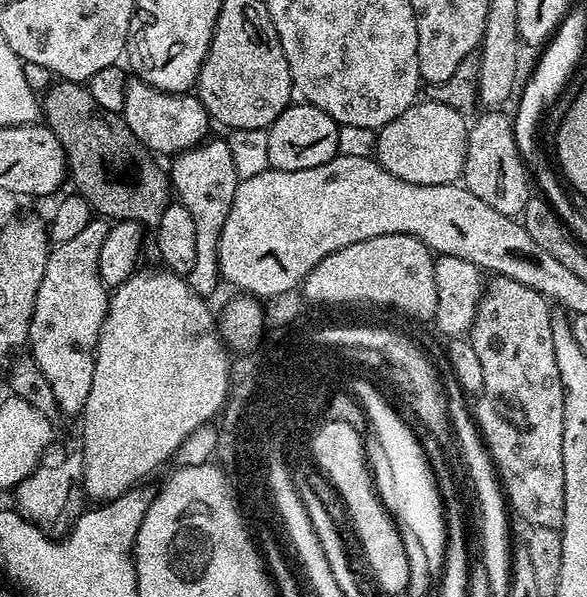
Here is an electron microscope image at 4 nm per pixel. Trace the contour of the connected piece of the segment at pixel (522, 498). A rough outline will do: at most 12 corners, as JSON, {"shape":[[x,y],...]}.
{"shape":[[489,279],[472,413],[509,509],[564,524],[551,303]]}

